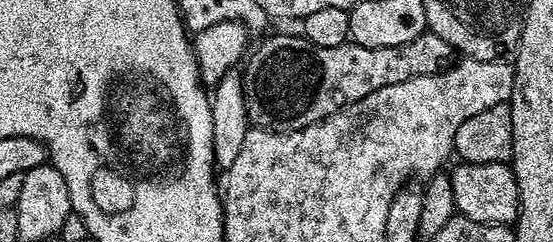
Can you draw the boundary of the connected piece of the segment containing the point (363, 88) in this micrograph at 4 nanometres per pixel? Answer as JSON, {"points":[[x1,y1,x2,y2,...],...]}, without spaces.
{"points":[[429,29,416,41,383,47,365,47,348,41,332,49,320,49,294,35,274,35,264,40,245,60,246,117,255,128,283,133,299,131,335,115,349,103,368,97,368,93,376,93,376,89,447,71,456,59,454,47]]}

